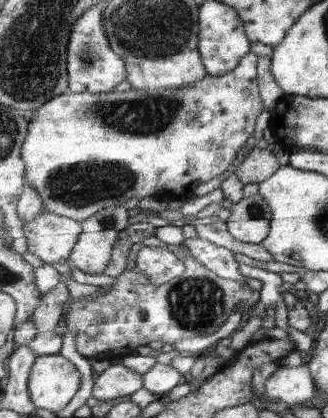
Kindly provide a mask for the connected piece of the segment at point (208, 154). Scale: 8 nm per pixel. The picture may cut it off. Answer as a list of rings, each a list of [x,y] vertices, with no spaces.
[[[250,52],[241,60],[240,65],[229,74],[223,76],[211,76],[200,80],[193,86],[183,88],[157,88],[155,90],[137,90],[131,88],[129,91],[117,92],[109,91],[99,94],[78,93],[69,90],[67,93],[56,96],[53,100],[46,102],[42,107],[33,110],[32,119],[29,122],[28,133],[23,143],[23,159],[26,164],[26,184],[32,186],[43,199],[44,208],[49,213],[75,219],[78,222],[101,212],[104,207],[118,209],[125,204],[129,198],[156,197],[161,192],[171,192],[174,194],[189,195],[189,190],[198,184],[209,182],[223,172],[229,170],[237,154],[242,151],[249,138],[255,134],[255,124],[259,114],[265,110],[263,99],[260,95],[258,83],[258,58],[259,56]]]

